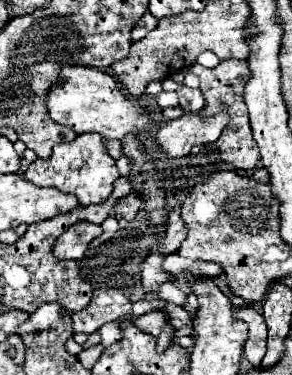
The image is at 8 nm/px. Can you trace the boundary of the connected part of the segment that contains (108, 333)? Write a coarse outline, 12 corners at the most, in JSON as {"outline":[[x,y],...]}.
{"outline":[[118,322],[104,324],[100,334],[100,346],[108,348],[120,340]]}

